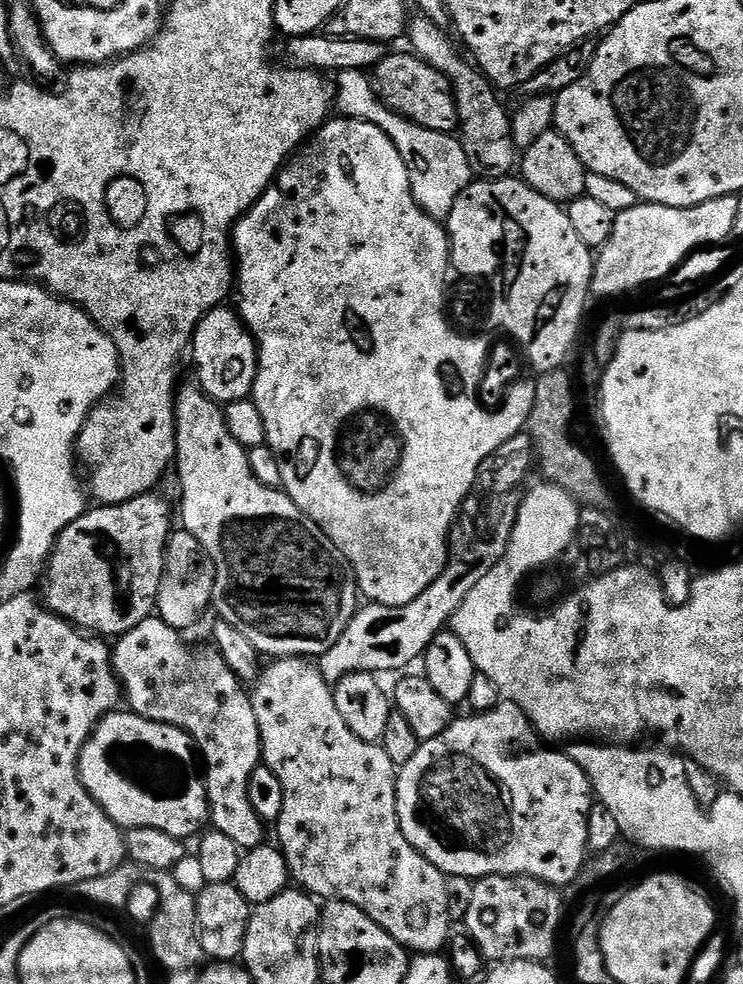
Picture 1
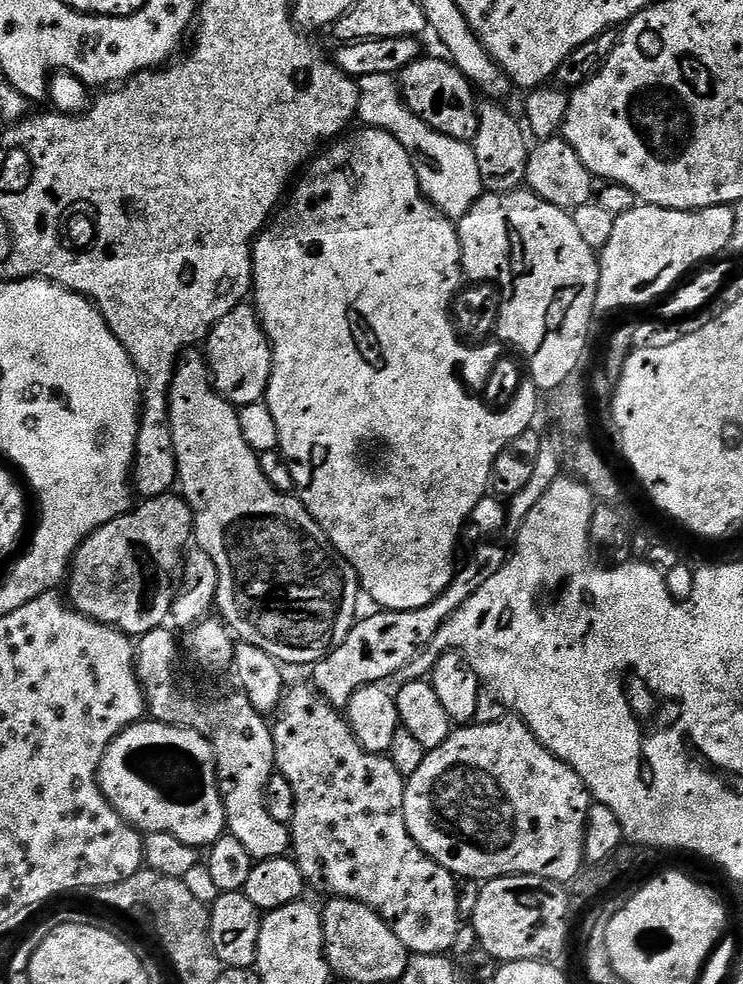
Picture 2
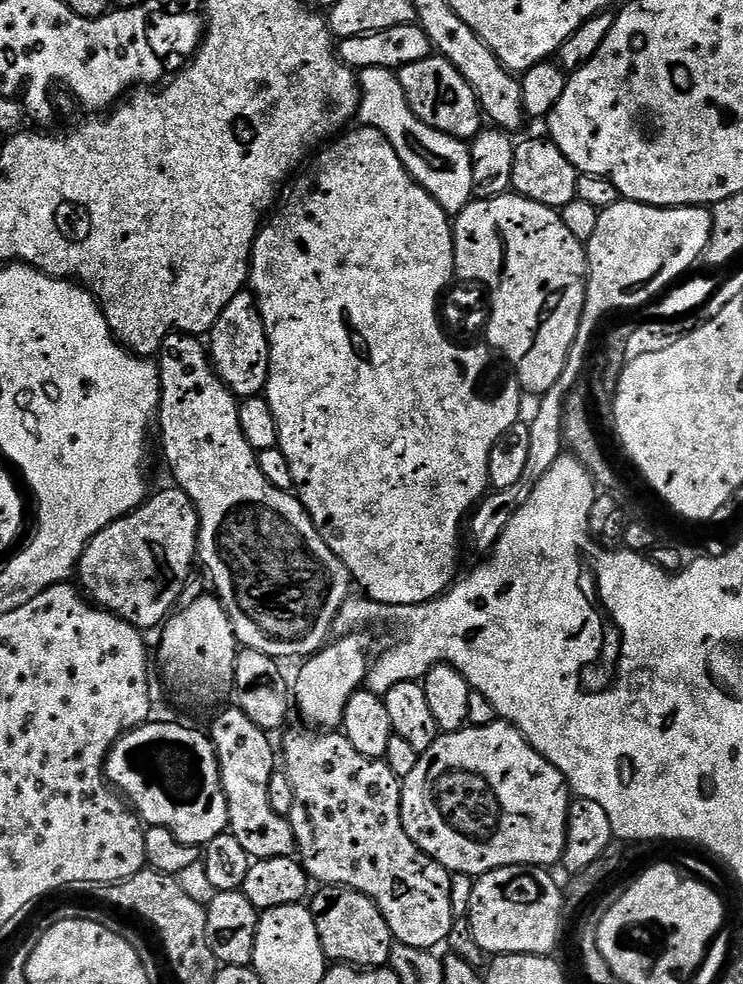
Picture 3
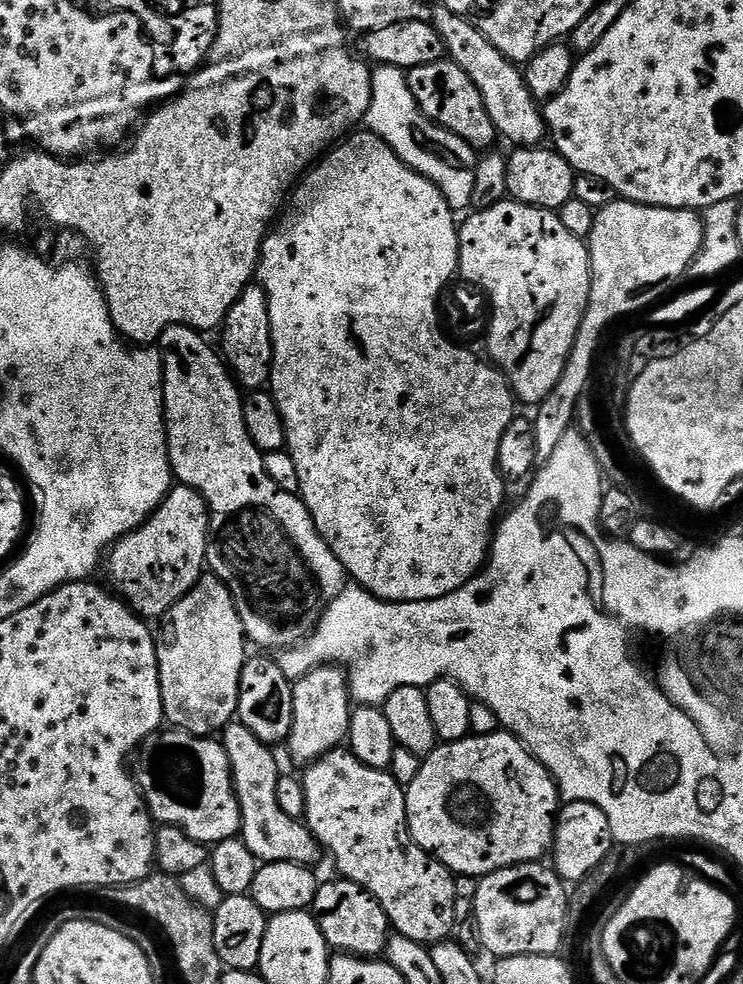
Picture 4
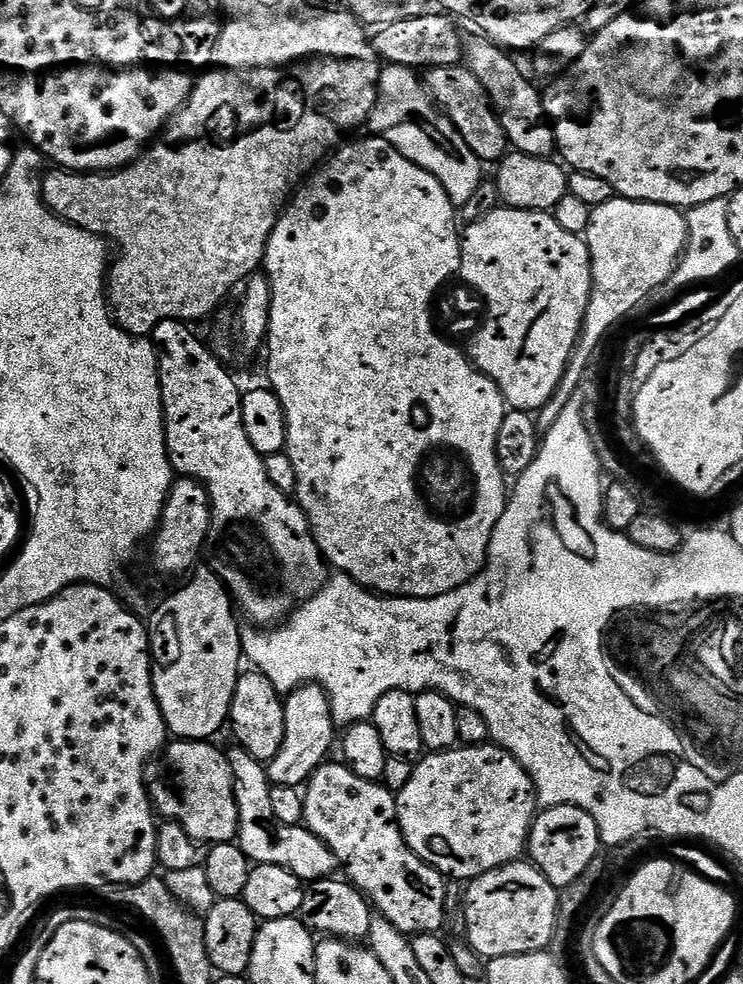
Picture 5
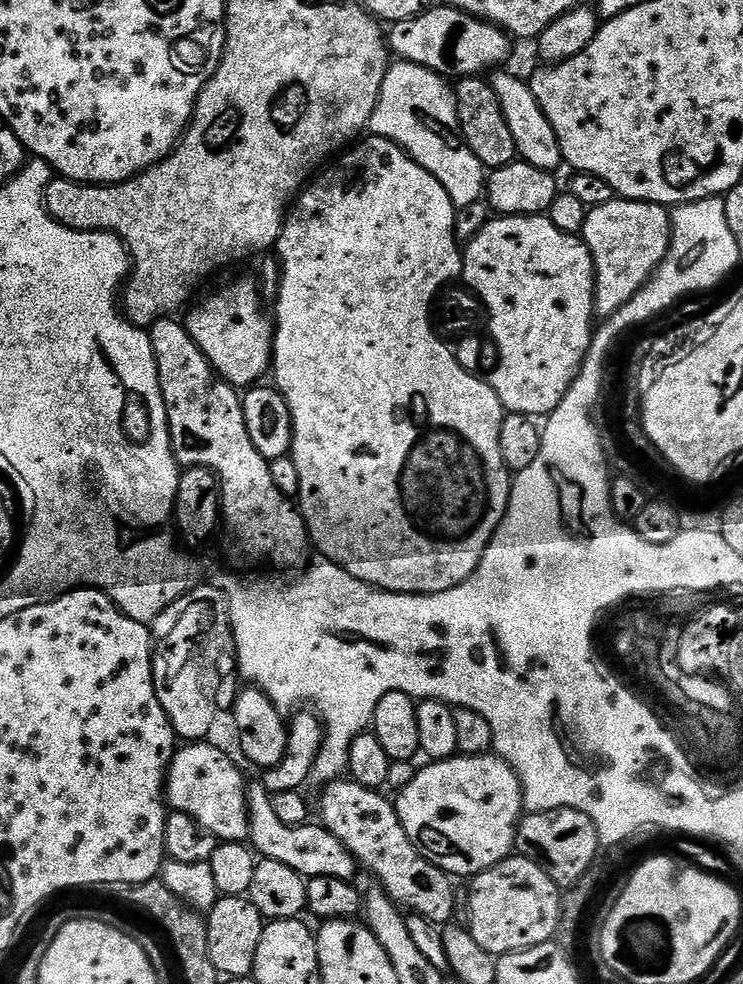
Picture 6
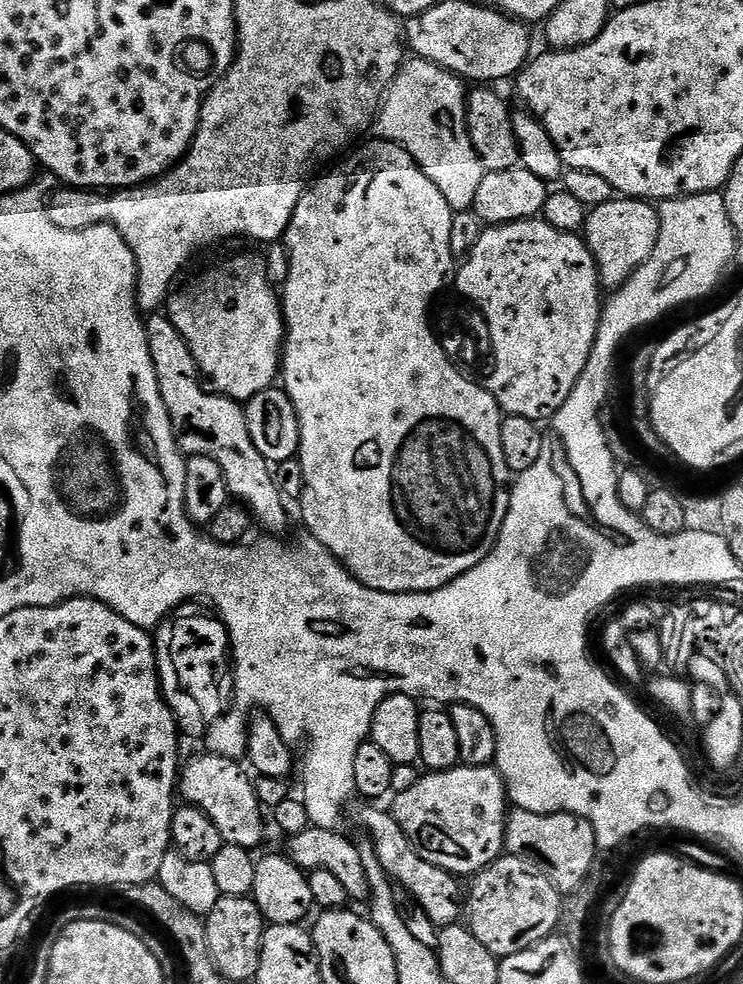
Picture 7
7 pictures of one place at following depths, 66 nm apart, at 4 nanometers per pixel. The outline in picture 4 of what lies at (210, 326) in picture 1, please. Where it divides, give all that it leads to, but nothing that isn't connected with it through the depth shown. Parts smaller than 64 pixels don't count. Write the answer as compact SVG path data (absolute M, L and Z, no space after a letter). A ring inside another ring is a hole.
M259 282L247 284L234 306L230 306L222 325L223 332L222 356L237 385L244 390L263 389L272 378L272 331L268 296Z

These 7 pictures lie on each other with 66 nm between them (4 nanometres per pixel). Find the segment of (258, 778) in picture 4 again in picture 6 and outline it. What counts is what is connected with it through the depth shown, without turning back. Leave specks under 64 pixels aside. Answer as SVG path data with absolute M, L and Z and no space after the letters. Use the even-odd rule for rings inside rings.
M249 783L248 790L248 831L250 844L261 857L282 862L282 866L290 866L299 876L329 876L349 882L355 881L358 865L350 850L334 838L327 828L316 822L309 822L301 828L291 828L278 822L278 814L274 814L272 793L264 789L263 783Z

